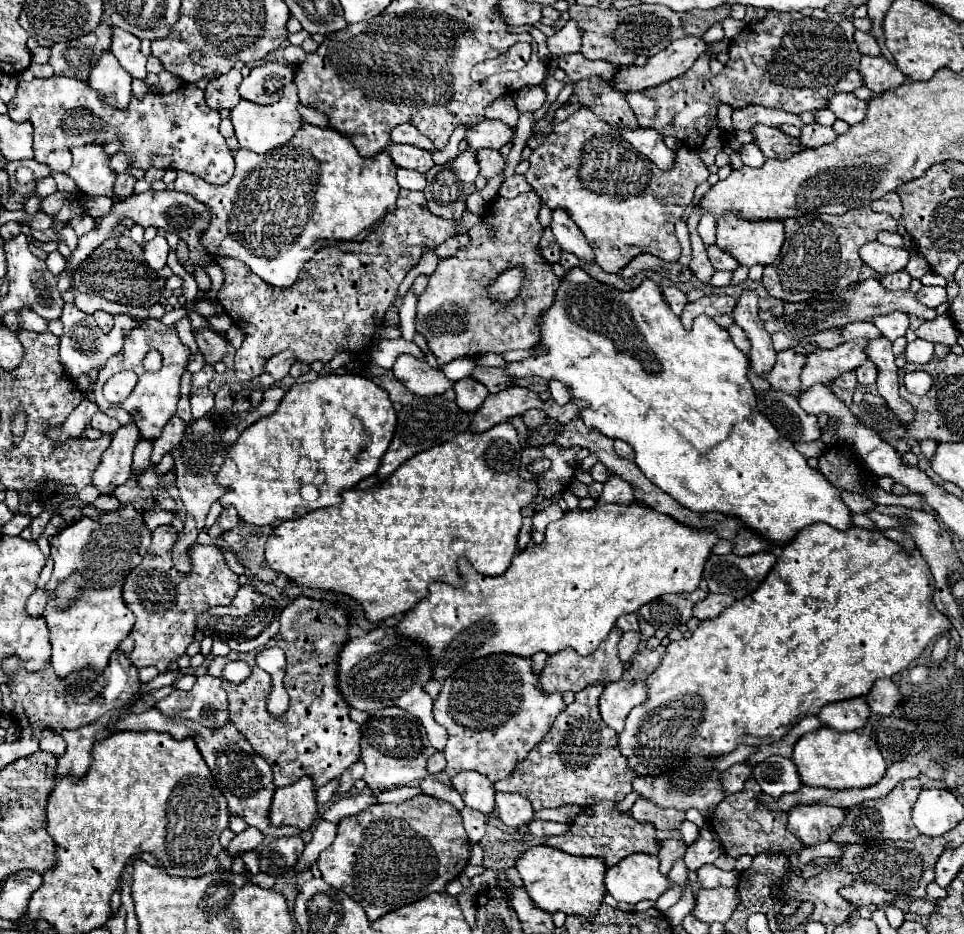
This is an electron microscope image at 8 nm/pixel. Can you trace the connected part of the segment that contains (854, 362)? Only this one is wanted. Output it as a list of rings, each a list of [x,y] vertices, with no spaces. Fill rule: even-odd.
[[[849,340],[839,344],[839,348],[817,348],[815,352],[809,352],[801,372],[801,388],[805,390],[817,382],[829,384],[839,374],[859,368],[859,364],[867,360],[867,344],[869,340]]]

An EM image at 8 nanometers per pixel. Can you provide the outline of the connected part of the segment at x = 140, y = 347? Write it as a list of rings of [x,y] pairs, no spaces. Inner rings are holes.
[[[141,318],[141,324],[131,328],[129,334],[125,336],[125,346],[123,346],[123,352],[121,356],[115,356],[107,362],[107,368],[100,370],[95,382],[95,402],[99,404],[99,412],[105,412],[107,408],[125,408],[127,412],[139,412],[141,416],[141,422],[137,422],[139,430],[141,430],[141,436],[147,438],[147,440],[153,440],[161,434],[163,426],[167,424],[167,420],[171,416],[175,416],[177,412],[177,402],[179,402],[179,380],[181,380],[181,374],[185,372],[185,366],[187,366],[187,356],[189,356],[189,348],[181,342],[181,338],[177,336],[177,330],[175,326],[165,326],[161,320],[157,318]],[[151,350],[159,350],[163,354],[163,368],[159,372],[145,372],[143,366],[141,366],[141,360],[143,356]],[[122,370],[133,370],[137,376],[139,376],[139,382],[135,386],[135,390],[127,396],[125,402],[121,404],[111,404],[103,398],[103,386],[108,378],[121,372]]]

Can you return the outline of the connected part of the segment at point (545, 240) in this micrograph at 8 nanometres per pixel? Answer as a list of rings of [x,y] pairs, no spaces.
[[[545,228],[543,230],[543,236],[541,236],[541,242],[539,242],[541,250],[543,250],[543,256],[547,262],[559,262],[559,254],[561,254],[561,248],[555,240],[555,236],[551,234],[551,228]]]

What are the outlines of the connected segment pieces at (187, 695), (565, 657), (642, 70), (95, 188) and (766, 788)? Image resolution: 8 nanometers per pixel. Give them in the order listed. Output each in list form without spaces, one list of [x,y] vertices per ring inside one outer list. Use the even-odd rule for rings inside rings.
[[[209,674],[199,676],[193,690],[175,690],[159,700],[157,708],[167,716],[197,720],[207,728],[223,726],[229,720],[227,696],[221,692],[221,680]]]
[[[615,626],[611,630],[611,634],[599,644],[599,648],[593,654],[589,654],[589,656],[579,656],[573,648],[567,648],[567,650],[561,650],[557,654],[551,654],[547,658],[547,666],[541,672],[541,686],[543,686],[543,690],[545,692],[567,692],[567,690],[579,692],[579,690],[583,690],[585,686],[589,686],[593,682],[607,684],[607,682],[619,680],[623,676],[623,670],[625,670],[623,662],[617,656],[617,642],[619,642],[619,638],[621,638],[621,632]]]
[[[687,36],[683,40],[673,40],[663,52],[651,56],[643,66],[627,66],[619,72],[613,88],[621,92],[645,90],[685,74],[693,62],[707,52],[703,38]]]
[[[93,144],[83,148],[83,152],[85,154],[81,154],[81,148],[71,148],[73,166],[65,174],[77,182],[81,192],[113,198],[115,174],[109,170],[109,156],[103,154],[103,146]]]
[[[769,756],[765,762],[759,762],[753,768],[753,778],[761,790],[771,796],[797,792],[801,788],[795,762],[787,756]]]

